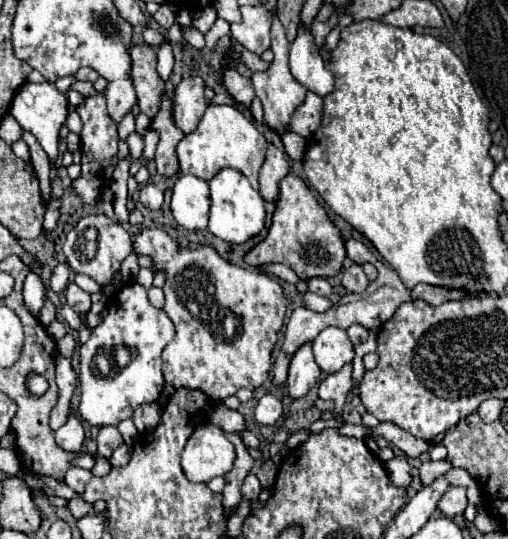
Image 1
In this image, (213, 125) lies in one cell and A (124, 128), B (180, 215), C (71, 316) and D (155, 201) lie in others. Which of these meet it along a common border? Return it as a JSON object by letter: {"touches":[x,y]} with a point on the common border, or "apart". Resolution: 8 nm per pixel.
{"A":"apart","B":{"touches":[195,176]},"C":"apart","D":"apart"}

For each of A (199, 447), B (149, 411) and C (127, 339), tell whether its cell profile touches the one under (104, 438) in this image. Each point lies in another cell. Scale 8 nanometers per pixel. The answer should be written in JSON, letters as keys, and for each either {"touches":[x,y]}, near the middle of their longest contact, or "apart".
{"A":"apart","B":"apart","C":{"touches":[107,425]}}

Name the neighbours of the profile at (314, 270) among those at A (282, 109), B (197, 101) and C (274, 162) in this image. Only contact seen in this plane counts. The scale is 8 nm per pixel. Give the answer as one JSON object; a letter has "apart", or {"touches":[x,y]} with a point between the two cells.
{"A":"apart","B":"apart","C":{"touches":[277,187]}}

